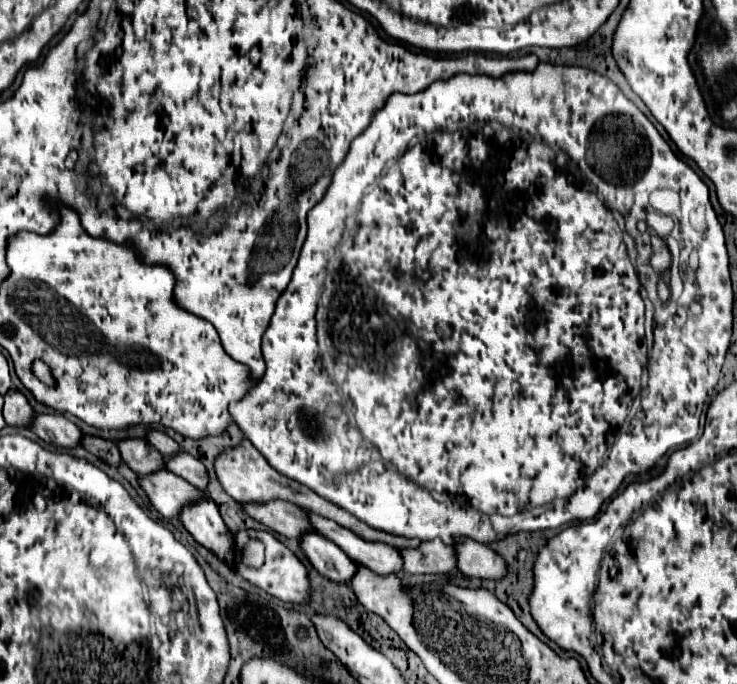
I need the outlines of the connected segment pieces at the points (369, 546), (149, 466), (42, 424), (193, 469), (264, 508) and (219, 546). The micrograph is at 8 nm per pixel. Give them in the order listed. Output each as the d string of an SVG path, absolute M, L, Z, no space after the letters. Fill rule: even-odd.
M310 514L310 522L314 522L314 530L318 530L318 534L338 544L338 548L342 548L354 562L370 568L372 572L390 574L402 570L402 558L396 548L382 542L366 542L336 522L318 518L318 514Z
M138 438L118 440L118 450L120 450L122 460L136 474L150 474L150 472L160 470L164 466L162 454L146 440L138 440Z
M36 414L28 428L46 444L56 448L74 448L80 444L80 428L62 414Z
M180 450L180 454L176 456L166 458L166 470L178 474L180 478L186 478L186 482L190 482L196 488L204 490L208 484L208 472L204 464L184 450Z
M266 502L262 506L242 506L242 510L266 528L292 540L298 540L302 532L312 530L304 510L292 502Z
M202 498L202 502L194 502L194 506L182 508L182 514L178 514L178 518L198 544L210 548L214 554L234 566L232 534L226 530L226 524L222 522L218 506L212 498Z

